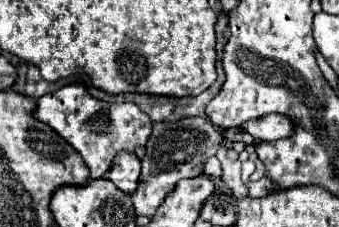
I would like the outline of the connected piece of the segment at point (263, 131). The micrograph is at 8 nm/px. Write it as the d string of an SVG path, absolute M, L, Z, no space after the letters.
M269 114L257 120L249 120L241 128L249 132L255 140L267 140L267 142L287 138L289 134L293 134L293 122L289 122L289 118L285 118L283 114Z

